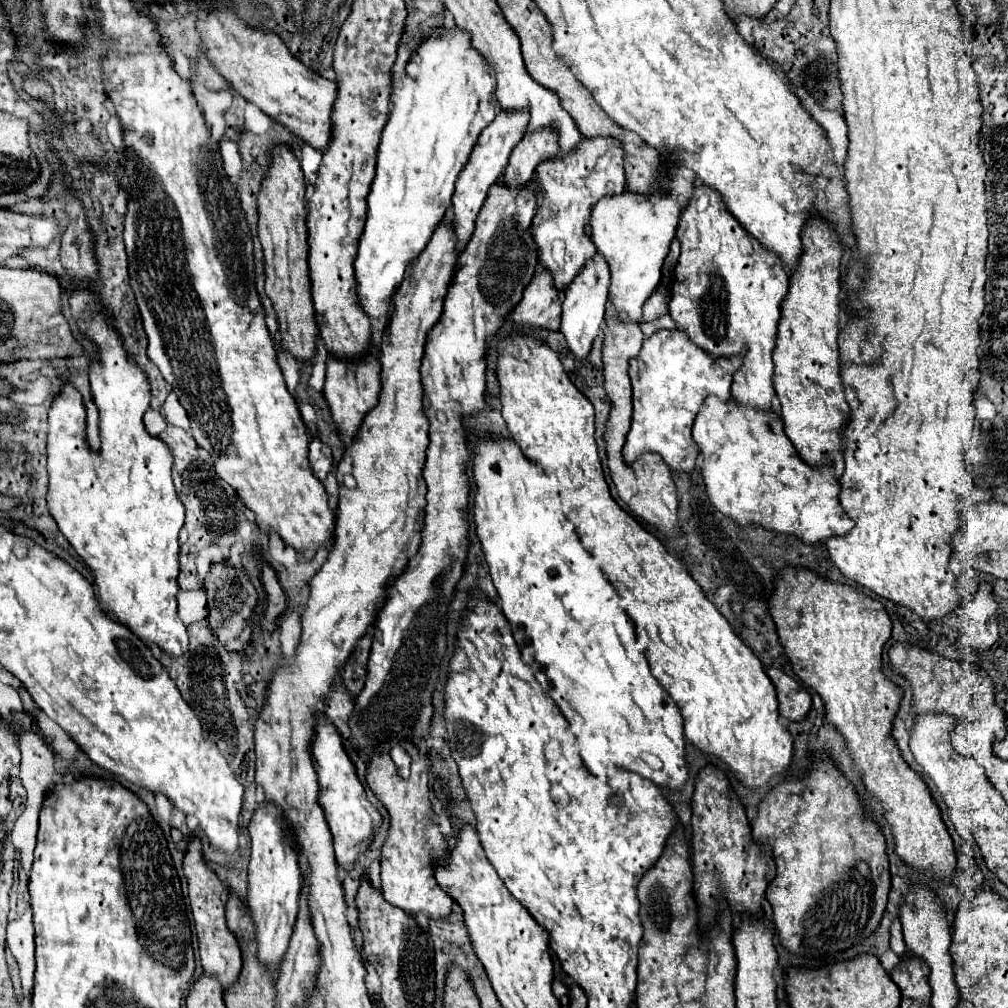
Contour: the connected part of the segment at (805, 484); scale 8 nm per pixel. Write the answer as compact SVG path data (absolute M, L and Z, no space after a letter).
M707 397L693 425L693 439L701 449L701 475L705 479L707 495L713 507L739 523L739 527L761 525L777 533L797 535L805 543L817 543L833 535L845 535L853 527L853 521L845 515L839 503L841 485L835 477L835 467L829 463L811 467L805 463L785 435L783 421L777 413L753 409L737 403L735 399L721 401L719 397Z

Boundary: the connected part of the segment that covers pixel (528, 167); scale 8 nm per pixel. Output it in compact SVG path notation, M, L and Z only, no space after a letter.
M553 125L525 131L521 141L515 145L513 153L509 155L509 165L505 169L503 181L507 185L521 187L533 177L535 167L543 159L551 159L555 155L559 155L559 141Z

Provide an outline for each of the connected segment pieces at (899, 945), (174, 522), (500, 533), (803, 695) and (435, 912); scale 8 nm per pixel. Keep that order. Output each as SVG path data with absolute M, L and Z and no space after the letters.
M893 919L893 923L891 923L891 949L893 949L893 953L897 953L899 957L903 957L903 955L907 953L899 919Z
M65 173L65 213L69 217L69 227L61 235L61 263L65 269L65 277L69 279L69 305L71 313L77 319L79 331L91 343L97 345L99 357L89 363L89 379L94 402L99 412L99 437L101 455L89 448L87 442L87 413L83 405L81 393L73 383L63 383L59 395L53 399L49 409L49 445L47 445L47 471L49 471L49 493L47 493L47 509L51 517L57 521L59 531L67 537L77 555L95 571L95 585L99 587L101 607L111 613L117 621L125 623L139 639L153 641L165 653L179 657L187 651L187 629L177 615L177 575L179 575L179 529L183 527L185 507L177 497L171 465L173 455L171 449L159 439L147 433L143 425L143 415L149 409L151 389L147 373L133 361L129 361L127 351L123 349L121 335L117 327L109 321L103 311L103 305L97 301L97 291L91 289L95 277L99 273L97 257L95 257L95 235L89 229L83 213L81 201L73 195L73 185L69 175Z
M499 435L475 439L473 479L475 531L499 595L501 611L511 623L523 661L567 719L587 769L595 777L605 779L613 767L619 767L657 785L681 789L687 779L681 713L657 679L653 679L643 651L637 649L635 627L619 605L619 595L583 549L573 523L561 513L557 479L547 477L535 461L531 463L511 437Z
M765 667L765 673L775 685L779 715L789 721L803 719L811 709L811 695L795 679L785 675L781 669Z
M397 739L381 745L381 749L371 755L367 767L367 785L389 813L389 831L381 849L381 893L391 905L397 905L403 911L425 911L427 917L433 919L445 917L451 913L453 899L437 885L433 875L435 859L449 853L449 837L439 831L429 799L429 769L435 757L429 753L423 755L409 739L401 739L401 747L405 747L411 757L411 775L409 779L403 779L397 775L395 763L389 757L393 743L397 743Z

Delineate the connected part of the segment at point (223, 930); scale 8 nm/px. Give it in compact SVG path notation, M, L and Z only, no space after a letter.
M195 835L187 843L183 869L185 869L185 877L187 877L187 885L189 885L189 901L191 901L195 929L197 929L197 937L199 937L199 953L201 953L203 971L207 975L217 975L221 985L229 987L233 981L237 981L237 975L241 971L241 951L239 951L239 943L237 943L235 935L227 927L225 903L221 899L223 883L219 881L215 871L209 869L209 865L205 863L203 851L201 851L201 841Z

